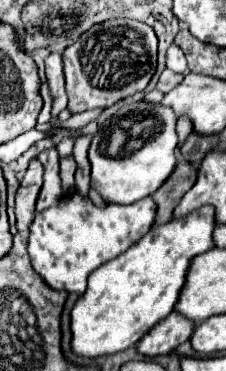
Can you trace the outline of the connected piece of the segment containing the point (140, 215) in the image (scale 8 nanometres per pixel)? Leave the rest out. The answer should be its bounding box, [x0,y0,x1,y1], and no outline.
[28,192,156,294]

